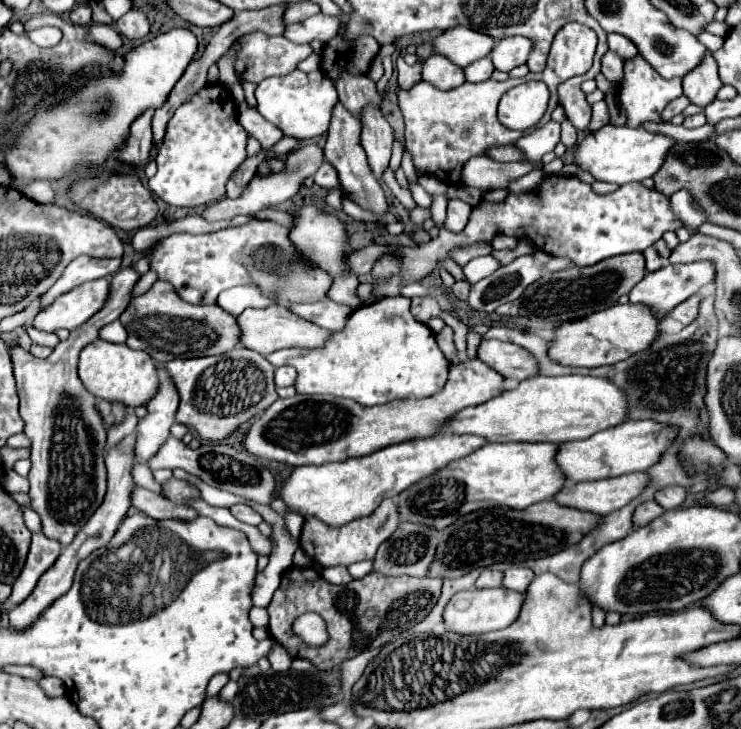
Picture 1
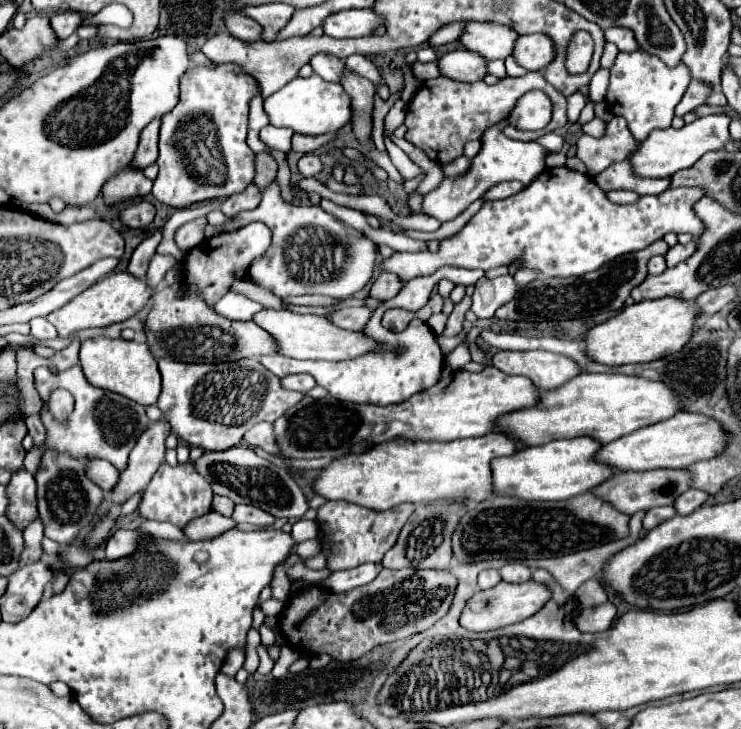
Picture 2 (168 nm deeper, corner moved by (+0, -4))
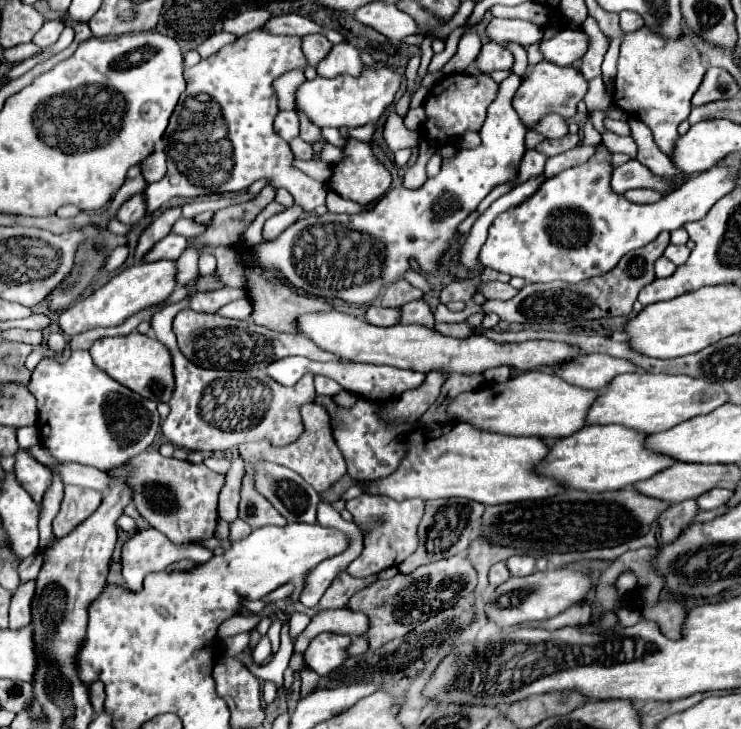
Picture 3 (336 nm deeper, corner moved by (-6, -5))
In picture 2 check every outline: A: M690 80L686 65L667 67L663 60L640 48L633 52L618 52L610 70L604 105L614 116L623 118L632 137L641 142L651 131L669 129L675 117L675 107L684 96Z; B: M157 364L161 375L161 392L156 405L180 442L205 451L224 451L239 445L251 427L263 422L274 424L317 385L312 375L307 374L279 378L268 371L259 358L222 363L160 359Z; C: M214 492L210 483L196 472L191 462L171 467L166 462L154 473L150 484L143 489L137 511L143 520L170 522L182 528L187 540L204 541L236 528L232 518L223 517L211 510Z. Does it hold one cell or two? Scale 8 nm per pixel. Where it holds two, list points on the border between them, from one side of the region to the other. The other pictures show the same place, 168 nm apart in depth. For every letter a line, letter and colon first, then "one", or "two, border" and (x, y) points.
A: one
B: two, border (280, 378), (279, 384), (281, 386), (304, 394)
C: two, border (210, 510), (192, 518), (183, 528)

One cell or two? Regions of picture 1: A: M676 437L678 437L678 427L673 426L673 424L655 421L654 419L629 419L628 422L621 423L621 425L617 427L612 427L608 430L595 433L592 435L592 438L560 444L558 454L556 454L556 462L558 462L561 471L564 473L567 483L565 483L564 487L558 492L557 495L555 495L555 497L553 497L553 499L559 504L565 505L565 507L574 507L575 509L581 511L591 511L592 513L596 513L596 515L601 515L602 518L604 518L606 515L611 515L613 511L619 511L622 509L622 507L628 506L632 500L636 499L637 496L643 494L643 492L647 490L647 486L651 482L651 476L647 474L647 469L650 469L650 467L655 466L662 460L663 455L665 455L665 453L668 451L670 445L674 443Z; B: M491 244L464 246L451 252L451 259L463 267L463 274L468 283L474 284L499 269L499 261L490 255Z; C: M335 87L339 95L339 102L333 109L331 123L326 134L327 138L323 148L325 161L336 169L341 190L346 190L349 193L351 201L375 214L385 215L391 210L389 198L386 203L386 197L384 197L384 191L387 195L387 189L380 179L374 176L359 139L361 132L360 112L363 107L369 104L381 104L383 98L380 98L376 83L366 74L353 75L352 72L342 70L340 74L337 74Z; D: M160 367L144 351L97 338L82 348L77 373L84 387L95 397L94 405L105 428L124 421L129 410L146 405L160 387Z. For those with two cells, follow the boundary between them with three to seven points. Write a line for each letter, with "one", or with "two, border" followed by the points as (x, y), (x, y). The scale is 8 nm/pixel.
A: two, border (646, 472), (629, 472), (593, 480), (567, 482)
B: two, border (489, 254), (485, 253), (474, 256), (462, 266)
C: two, border (339, 102), (349, 110), (358, 118)
D: two, border (95, 399), (119, 399), (130, 409)

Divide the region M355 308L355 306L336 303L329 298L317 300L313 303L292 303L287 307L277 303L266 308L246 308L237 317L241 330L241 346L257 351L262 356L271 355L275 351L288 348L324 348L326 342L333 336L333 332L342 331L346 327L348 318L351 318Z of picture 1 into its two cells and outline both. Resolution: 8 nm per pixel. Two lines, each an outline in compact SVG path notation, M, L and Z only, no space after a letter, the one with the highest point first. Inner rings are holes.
M325 298L313 303L292 303L287 308L310 323L330 332L339 332L346 327L348 318L351 318L356 307Z
M278 303L266 308L246 308L237 317L237 321L241 330L241 346L257 351L262 356L288 348L324 348L326 342L333 336L333 332L302 319L285 305Z

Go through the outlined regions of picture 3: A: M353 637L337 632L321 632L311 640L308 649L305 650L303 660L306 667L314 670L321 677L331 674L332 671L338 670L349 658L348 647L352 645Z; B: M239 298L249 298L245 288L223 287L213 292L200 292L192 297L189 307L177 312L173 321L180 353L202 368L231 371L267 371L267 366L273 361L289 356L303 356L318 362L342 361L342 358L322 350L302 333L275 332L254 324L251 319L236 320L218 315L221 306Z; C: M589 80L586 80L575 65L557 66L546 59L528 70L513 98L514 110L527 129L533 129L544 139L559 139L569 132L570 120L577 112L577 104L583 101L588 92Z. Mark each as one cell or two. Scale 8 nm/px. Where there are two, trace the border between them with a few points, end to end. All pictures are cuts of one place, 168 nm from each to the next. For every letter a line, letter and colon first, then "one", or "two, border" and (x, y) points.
A: one
B: two, border (189, 307), (201, 312), (216, 313)
C: two, border (569, 121), (559, 114), (549, 113), (533, 128)

